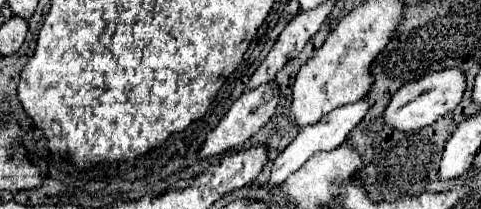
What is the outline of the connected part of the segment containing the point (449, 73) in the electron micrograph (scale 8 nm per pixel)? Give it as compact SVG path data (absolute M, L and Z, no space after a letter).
M445 68L441 72L427 74L427 76L423 76L417 82L411 82L411 84L401 86L393 94L389 106L383 112L383 120L393 130L415 132L419 128L425 128L425 126L433 124L435 120L439 120L447 112L451 112L461 102L463 90L465 90L465 74L459 68Z

